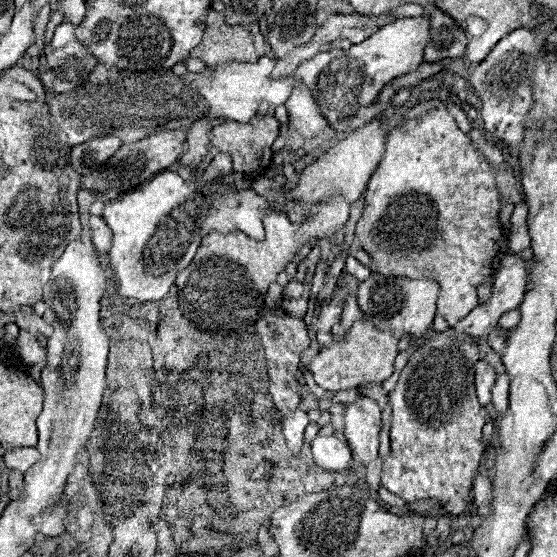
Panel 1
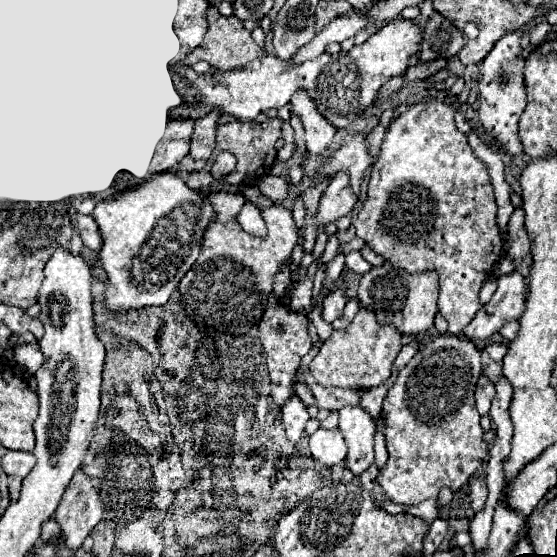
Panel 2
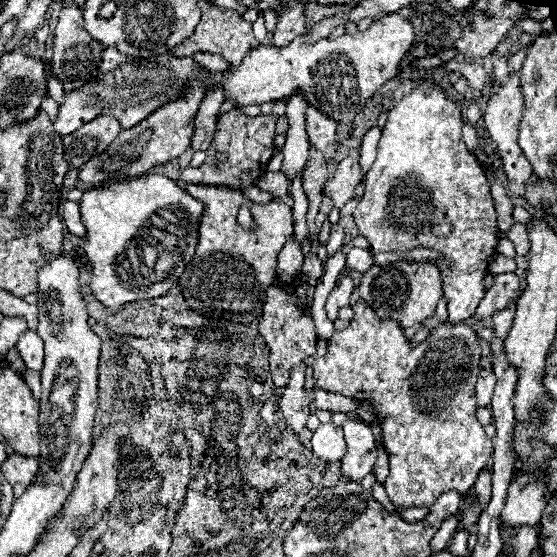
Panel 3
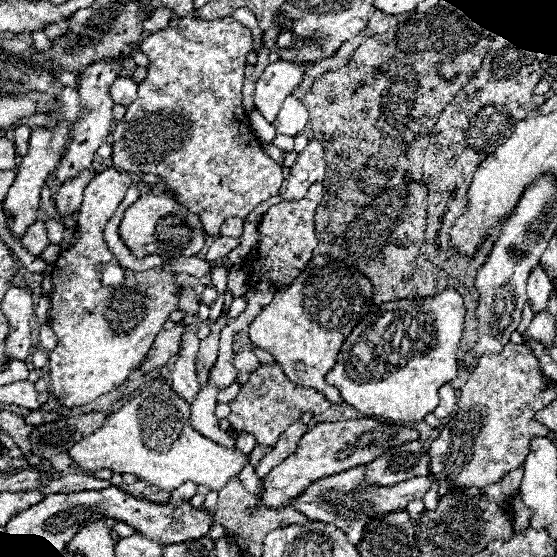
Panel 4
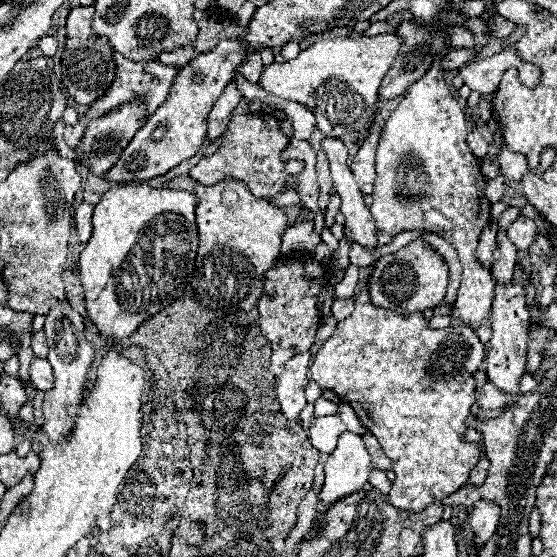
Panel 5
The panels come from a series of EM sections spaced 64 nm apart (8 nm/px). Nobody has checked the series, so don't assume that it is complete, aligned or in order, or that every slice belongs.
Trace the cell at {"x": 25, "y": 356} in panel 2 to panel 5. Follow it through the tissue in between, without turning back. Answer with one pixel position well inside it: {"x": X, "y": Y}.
{"x": 41, "y": 374}

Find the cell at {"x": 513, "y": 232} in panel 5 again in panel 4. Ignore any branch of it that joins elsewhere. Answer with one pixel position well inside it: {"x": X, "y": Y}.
{"x": 34, "y": 240}

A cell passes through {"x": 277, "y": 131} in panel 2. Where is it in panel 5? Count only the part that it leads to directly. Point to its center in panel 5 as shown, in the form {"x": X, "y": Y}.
{"x": 251, "y": 151}

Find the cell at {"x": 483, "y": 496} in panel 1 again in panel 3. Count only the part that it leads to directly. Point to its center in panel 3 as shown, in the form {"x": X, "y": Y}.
{"x": 483, "y": 488}

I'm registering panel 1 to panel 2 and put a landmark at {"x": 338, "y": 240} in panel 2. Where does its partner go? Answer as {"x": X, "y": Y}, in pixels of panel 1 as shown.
{"x": 336, "y": 247}

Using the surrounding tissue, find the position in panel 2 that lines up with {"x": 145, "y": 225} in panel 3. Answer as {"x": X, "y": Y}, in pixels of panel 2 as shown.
{"x": 152, "y": 229}

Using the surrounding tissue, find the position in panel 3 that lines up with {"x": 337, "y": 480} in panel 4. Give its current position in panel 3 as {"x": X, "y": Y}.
{"x": 148, "y": 100}

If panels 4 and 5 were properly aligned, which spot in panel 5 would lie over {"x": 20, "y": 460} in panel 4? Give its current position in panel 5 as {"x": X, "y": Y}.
{"x": 451, "y": 12}

